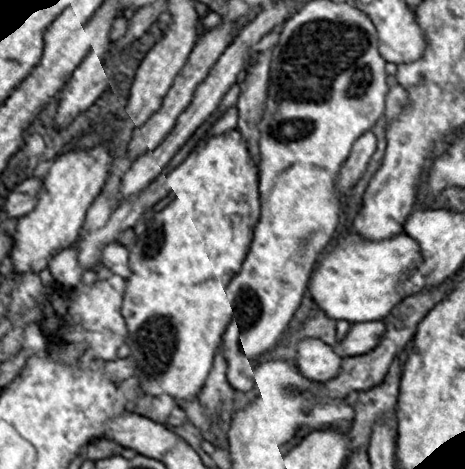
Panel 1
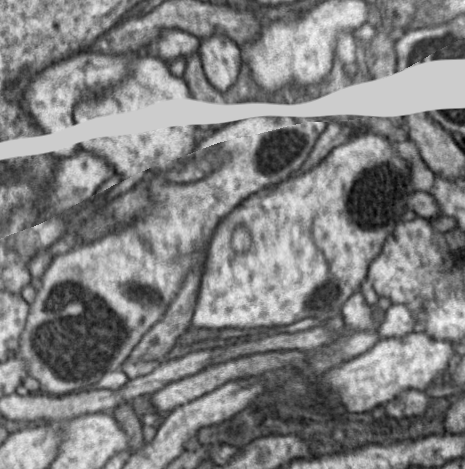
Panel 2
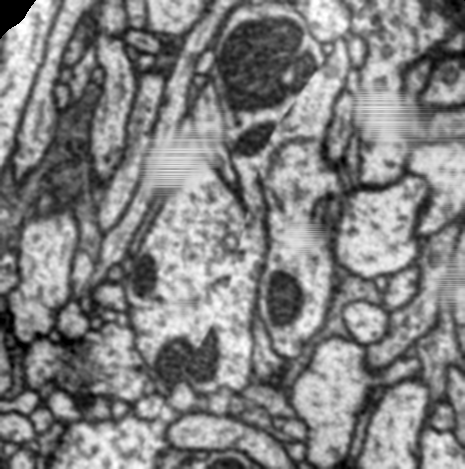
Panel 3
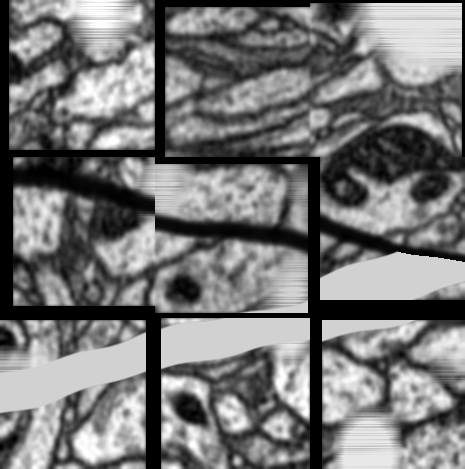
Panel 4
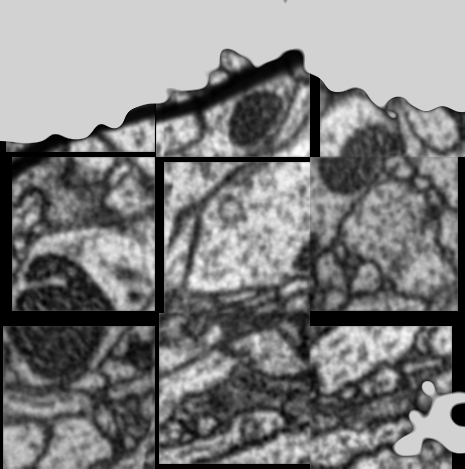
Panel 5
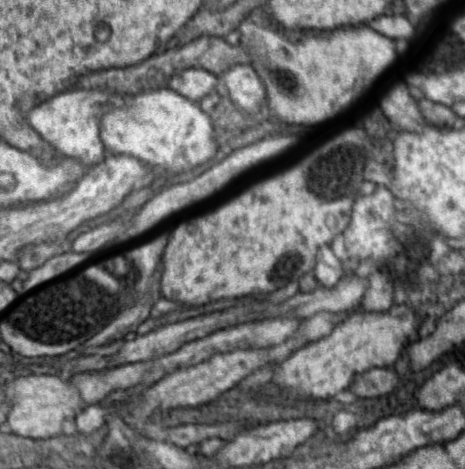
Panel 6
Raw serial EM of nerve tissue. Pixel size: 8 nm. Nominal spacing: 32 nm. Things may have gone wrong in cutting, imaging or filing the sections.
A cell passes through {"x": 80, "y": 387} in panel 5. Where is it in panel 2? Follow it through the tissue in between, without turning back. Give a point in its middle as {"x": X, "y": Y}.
{"x": 115, "y": 381}

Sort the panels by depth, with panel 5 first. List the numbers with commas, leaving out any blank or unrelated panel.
5, 2, 3, 1, 6, 4

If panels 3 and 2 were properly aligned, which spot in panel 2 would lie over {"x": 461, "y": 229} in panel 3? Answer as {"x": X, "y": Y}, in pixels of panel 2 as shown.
{"x": 87, "y": 41}

